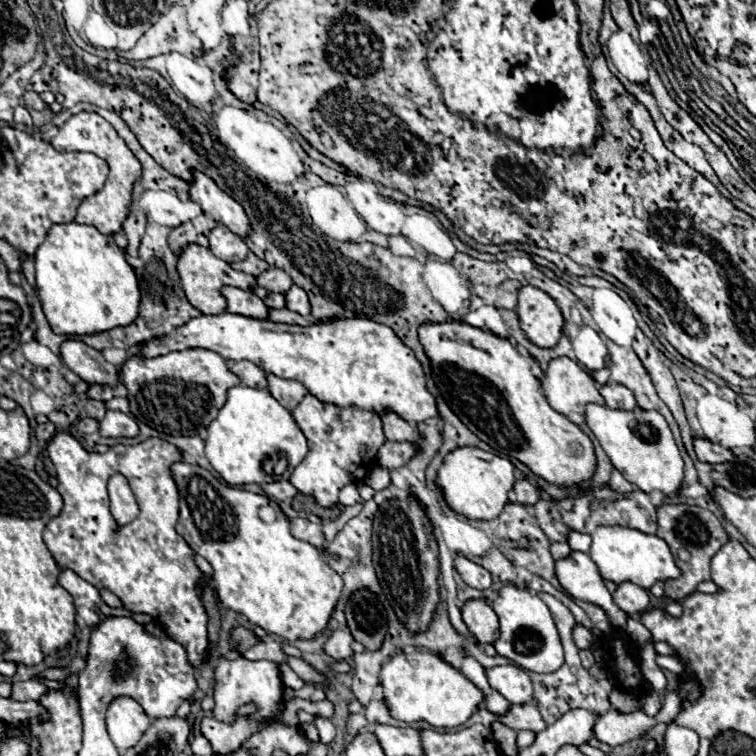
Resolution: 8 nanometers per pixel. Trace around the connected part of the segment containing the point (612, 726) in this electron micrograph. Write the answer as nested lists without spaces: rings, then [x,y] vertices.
[[[611,708],[599,716],[595,724],[595,736],[609,746],[619,746],[627,740],[647,734],[651,728],[655,728],[655,724],[657,720],[649,718],[641,708],[635,712],[619,712]]]

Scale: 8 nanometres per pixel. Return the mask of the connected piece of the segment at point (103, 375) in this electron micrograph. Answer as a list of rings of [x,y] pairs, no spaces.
[[[65,340],[61,344],[61,360],[87,384],[115,386],[119,382],[117,368],[109,364],[99,350],[83,344],[81,340]]]

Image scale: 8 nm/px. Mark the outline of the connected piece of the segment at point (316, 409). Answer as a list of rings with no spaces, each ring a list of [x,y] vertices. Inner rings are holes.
[[[307,394],[291,412],[301,432],[307,436],[309,452],[303,462],[293,470],[291,484],[307,496],[313,496],[319,506],[331,508],[338,503],[339,491],[349,482],[361,482],[377,456],[377,450],[385,442],[381,418],[373,412],[359,408],[339,408],[325,404]]]

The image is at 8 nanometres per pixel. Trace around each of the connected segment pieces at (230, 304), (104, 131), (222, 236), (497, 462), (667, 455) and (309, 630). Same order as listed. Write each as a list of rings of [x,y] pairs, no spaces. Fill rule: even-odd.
[[[223,286],[221,296],[227,300],[227,312],[249,316],[249,318],[267,318],[267,306],[263,304],[261,298],[257,298],[249,290],[233,288],[233,286]]]
[[[79,112],[79,114],[73,114],[59,128],[59,134],[51,140],[51,146],[55,150],[63,150],[63,152],[75,152],[75,150],[93,152],[93,154],[97,154],[99,158],[103,158],[107,162],[109,176],[107,176],[105,186],[79,204],[75,222],[95,226],[101,234],[107,234],[107,236],[113,234],[113,232],[121,232],[121,224],[127,218],[129,204],[131,204],[131,190],[133,190],[133,184],[135,184],[135,180],[139,178],[139,172],[141,172],[141,164],[135,158],[135,154],[127,148],[125,140],[99,114],[95,114],[95,112]]]
[[[219,224],[217,228],[211,230],[211,234],[209,234],[209,250],[211,250],[217,258],[221,258],[221,260],[225,260],[225,262],[229,262],[229,264],[241,262],[241,260],[245,260],[247,254],[249,254],[249,248],[247,248],[247,244],[243,242],[243,238],[237,236],[237,234],[233,234],[233,232],[231,232],[227,226],[223,226],[223,224]]]
[[[463,446],[451,450],[443,458],[435,482],[443,490],[443,498],[453,512],[463,514],[469,520],[493,520],[503,512],[503,506],[509,500],[507,496],[515,484],[513,470],[515,466],[508,458],[495,456],[475,446]]]
[[[599,404],[585,406],[585,422],[599,440],[613,466],[643,492],[661,490],[667,496],[679,492],[683,482],[683,458],[667,420],[657,410],[613,410]]]
[[[177,462],[169,470],[179,488],[179,500],[181,500],[179,520],[185,526],[185,532],[193,544],[191,548],[205,560],[209,560],[209,564],[213,566],[215,572],[213,586],[217,590],[219,602],[225,608],[247,616],[251,624],[261,626],[265,632],[273,632],[287,640],[311,638],[319,630],[323,630],[339,600],[343,580],[335,570],[327,566],[327,562],[323,560],[321,552],[317,552],[315,546],[291,536],[289,520],[281,512],[281,508],[267,496],[259,496],[241,488],[221,484],[209,470],[197,464]],[[265,506],[275,510],[273,522],[265,522],[259,516],[259,510]]]

